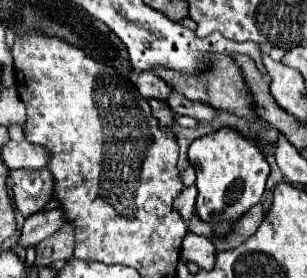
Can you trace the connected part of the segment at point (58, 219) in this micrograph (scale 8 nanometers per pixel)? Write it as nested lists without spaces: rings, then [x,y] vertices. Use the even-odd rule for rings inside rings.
[[[49,209],[33,213],[29,219],[25,219],[25,225],[21,229],[21,243],[25,247],[31,247],[55,233],[55,229],[61,229],[61,225],[67,223],[67,215],[63,215],[63,209]]]

